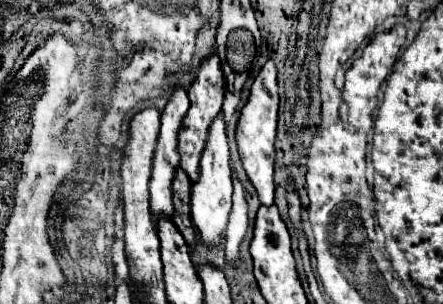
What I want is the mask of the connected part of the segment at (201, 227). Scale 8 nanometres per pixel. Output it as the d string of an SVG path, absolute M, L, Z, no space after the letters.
M220 113L210 127L206 149L200 159L200 179L192 185L192 195L190 195L192 221L200 233L202 243L208 249L220 247L224 239L224 229L228 225L228 215L232 211L232 177L230 177L228 159L230 159L230 151L228 151L228 141L224 133L224 119Z

